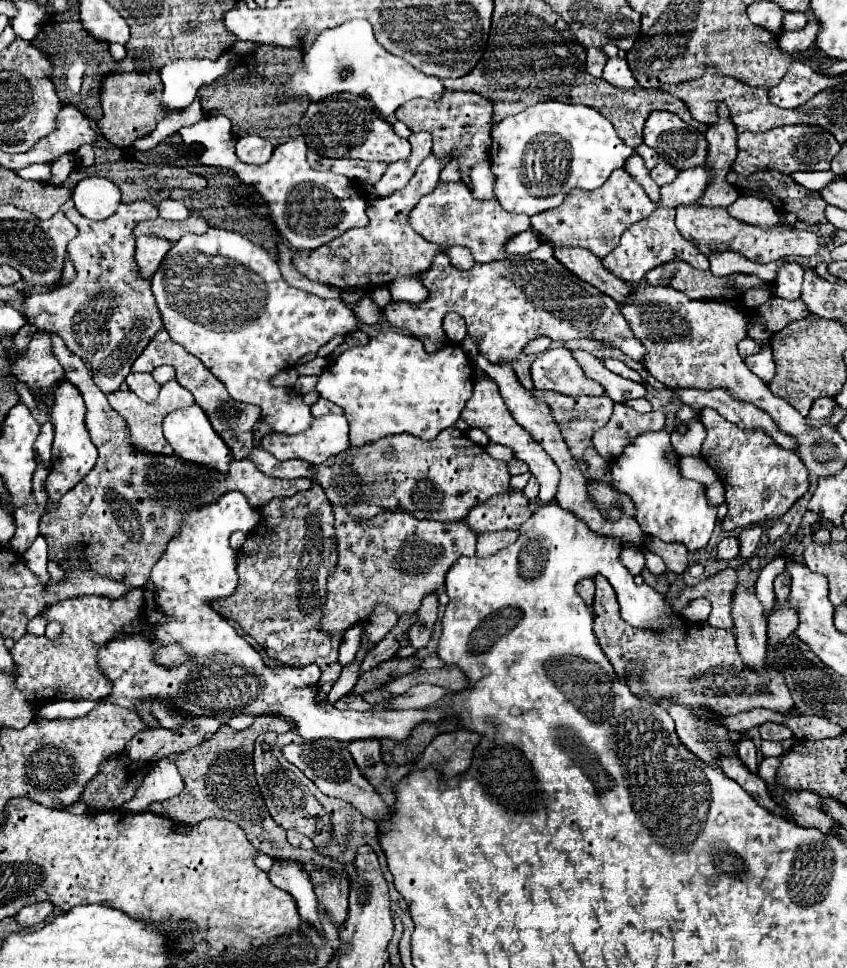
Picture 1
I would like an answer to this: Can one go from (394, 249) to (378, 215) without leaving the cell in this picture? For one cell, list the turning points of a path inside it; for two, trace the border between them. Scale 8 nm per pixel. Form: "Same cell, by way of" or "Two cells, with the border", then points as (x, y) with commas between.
Same cell, by way of (374, 229)

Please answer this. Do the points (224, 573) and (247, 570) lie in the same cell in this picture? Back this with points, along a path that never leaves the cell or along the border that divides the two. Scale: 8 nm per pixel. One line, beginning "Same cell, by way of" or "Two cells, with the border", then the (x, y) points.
Two cells, with the border (227, 620), (224, 620), (213, 609), (212, 604), (213, 601), (232, 595), (235, 592), (235, 589), (237, 588), (238, 575), (236, 570), (236, 550)

